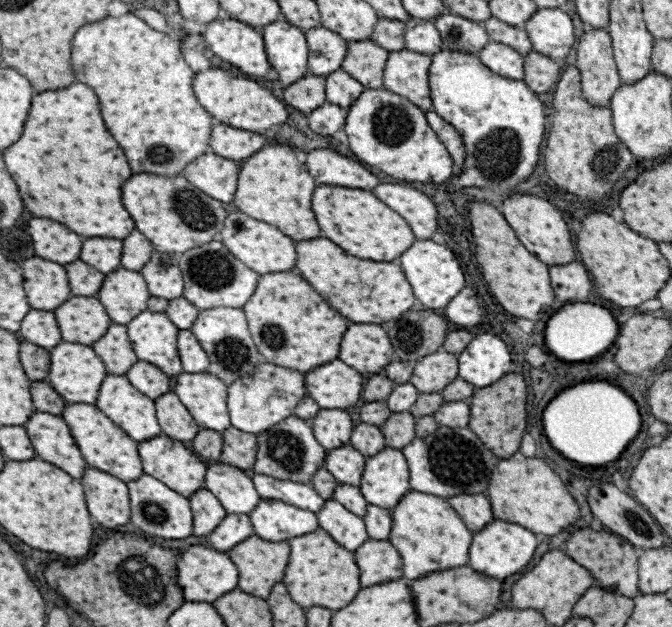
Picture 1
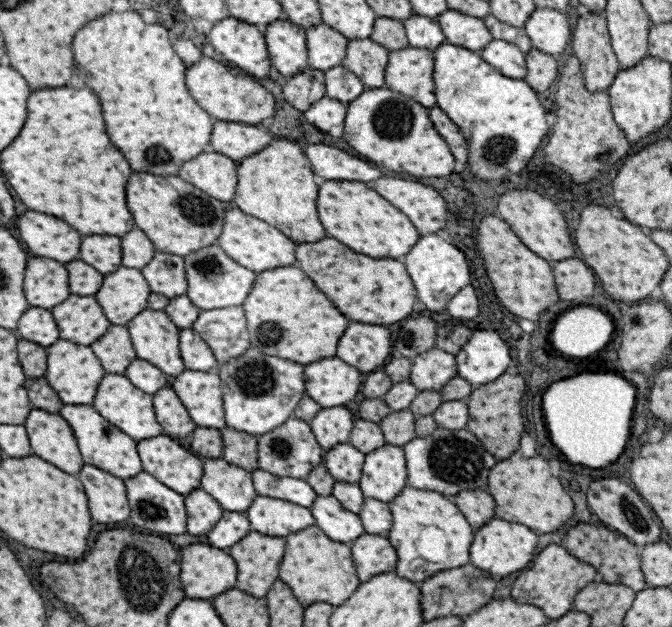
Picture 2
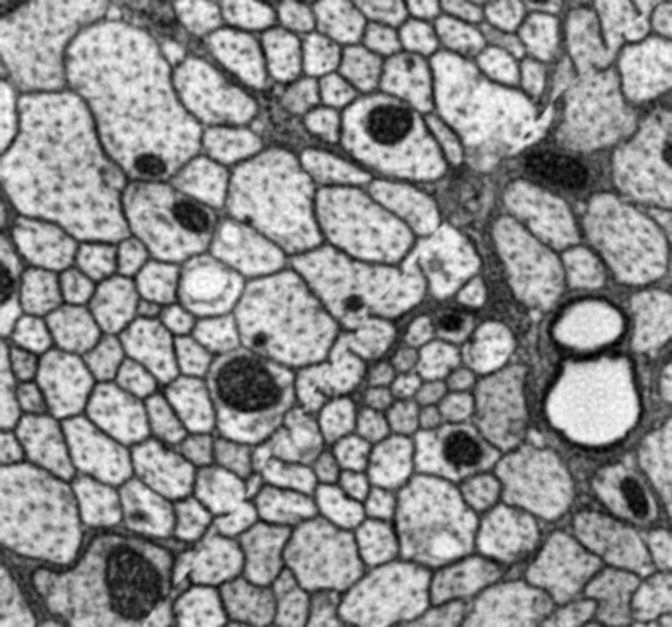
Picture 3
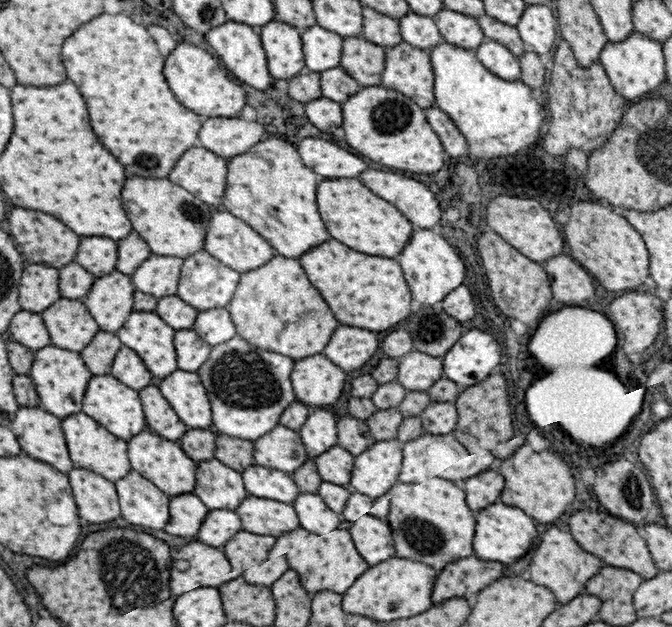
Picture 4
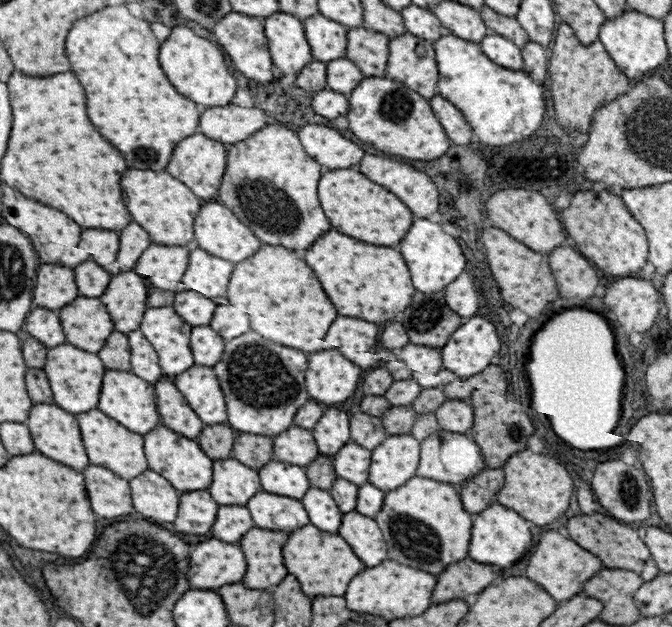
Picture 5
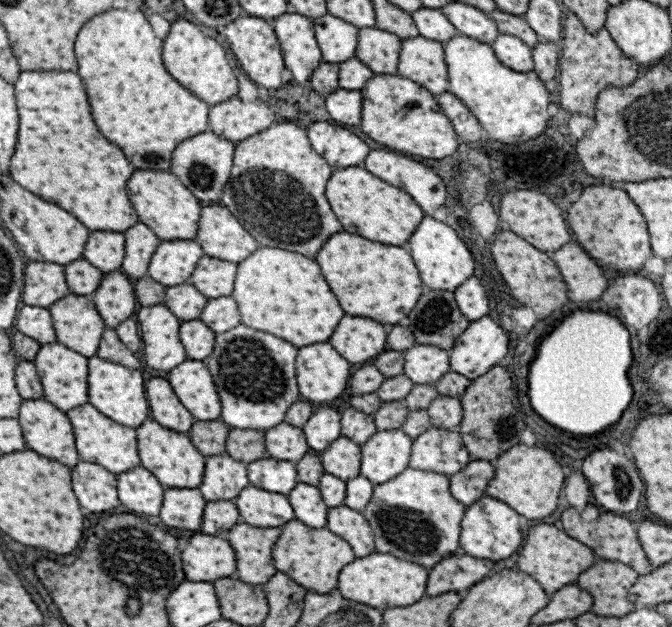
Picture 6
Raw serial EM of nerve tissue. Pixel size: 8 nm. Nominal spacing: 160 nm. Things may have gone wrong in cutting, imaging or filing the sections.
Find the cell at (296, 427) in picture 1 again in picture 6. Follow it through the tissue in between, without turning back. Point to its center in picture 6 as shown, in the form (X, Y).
(285, 443)

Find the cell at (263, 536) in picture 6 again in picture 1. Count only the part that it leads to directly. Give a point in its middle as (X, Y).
(261, 564)

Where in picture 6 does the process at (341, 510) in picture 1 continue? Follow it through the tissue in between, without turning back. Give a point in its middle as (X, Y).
(306, 503)

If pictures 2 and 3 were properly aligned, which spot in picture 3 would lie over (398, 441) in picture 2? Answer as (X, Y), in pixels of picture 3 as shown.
(405, 433)

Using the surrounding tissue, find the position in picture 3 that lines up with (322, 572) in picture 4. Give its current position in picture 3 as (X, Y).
(320, 568)

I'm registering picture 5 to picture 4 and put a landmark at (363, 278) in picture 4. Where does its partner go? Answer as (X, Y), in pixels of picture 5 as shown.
(364, 271)

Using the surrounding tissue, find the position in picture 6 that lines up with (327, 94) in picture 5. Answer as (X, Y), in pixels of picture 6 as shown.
(335, 97)

